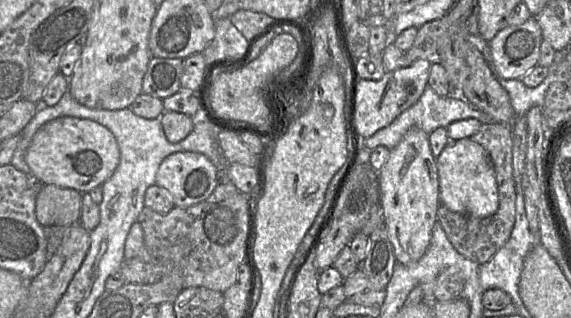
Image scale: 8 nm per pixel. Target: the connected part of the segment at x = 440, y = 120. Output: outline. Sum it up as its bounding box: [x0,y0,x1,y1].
[363,85,498,150]

